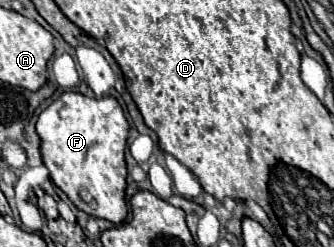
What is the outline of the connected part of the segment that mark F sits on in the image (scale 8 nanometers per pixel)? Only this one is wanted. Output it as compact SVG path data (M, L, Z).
M63 92L55 102L51 102L37 118L35 130L41 140L41 158L43 164L51 172L51 180L57 188L61 188L67 198L83 212L95 218L109 220L113 224L119 224L127 216L127 202L125 202L125 178L127 178L127 166L125 166L125 146L127 146L127 134L129 124L123 114L121 104L113 96L105 98L87 98L81 92Z

